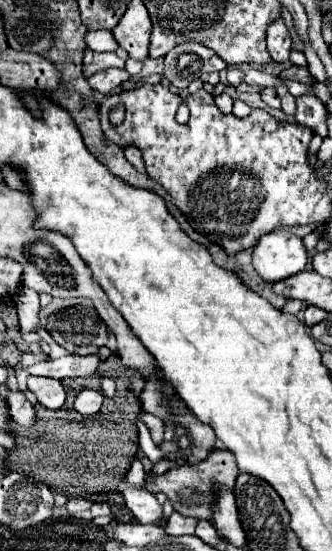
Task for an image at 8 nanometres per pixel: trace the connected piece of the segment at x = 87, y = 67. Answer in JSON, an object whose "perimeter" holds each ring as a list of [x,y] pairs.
{"perimeter":[[[86,48],[84,50],[84,62],[82,62],[82,66],[84,66],[84,78],[90,78],[94,72],[104,70],[104,68],[110,68],[110,66],[124,68],[124,62],[114,52],[98,54],[98,52]]]}

